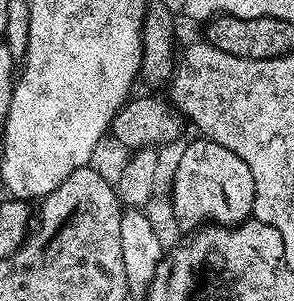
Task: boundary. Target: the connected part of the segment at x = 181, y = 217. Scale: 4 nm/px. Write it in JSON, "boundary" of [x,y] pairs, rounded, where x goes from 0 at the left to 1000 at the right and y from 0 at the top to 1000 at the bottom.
{"boundary":[[[677,452],[667,462],[612,505],[595,595],[582,605],[582,671],[595,681],[599,731],[636,771],[694,744],[810,751],[816,738],[844,734],[867,694],[861,571],[847,571],[847,545],[718,458]]]}

